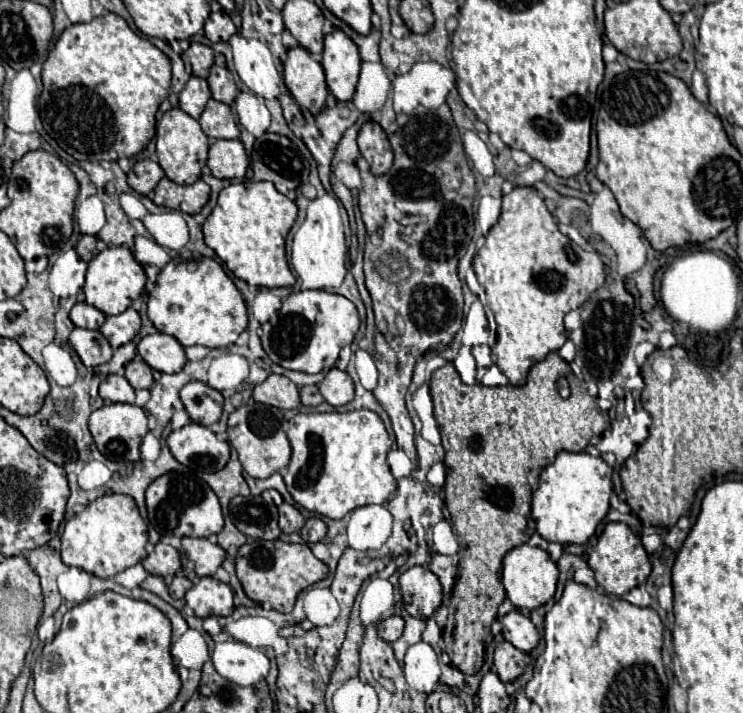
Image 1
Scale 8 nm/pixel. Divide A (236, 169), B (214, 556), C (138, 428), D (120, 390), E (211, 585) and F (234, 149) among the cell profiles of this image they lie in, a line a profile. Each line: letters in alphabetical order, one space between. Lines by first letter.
A F
B
C
D
E

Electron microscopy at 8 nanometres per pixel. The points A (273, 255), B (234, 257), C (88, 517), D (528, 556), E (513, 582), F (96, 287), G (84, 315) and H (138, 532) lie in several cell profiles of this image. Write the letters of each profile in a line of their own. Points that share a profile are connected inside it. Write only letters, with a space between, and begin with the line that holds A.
A B
C H
D E
F
G

